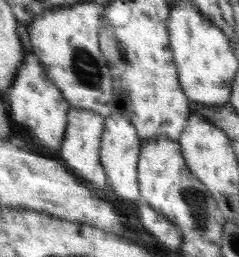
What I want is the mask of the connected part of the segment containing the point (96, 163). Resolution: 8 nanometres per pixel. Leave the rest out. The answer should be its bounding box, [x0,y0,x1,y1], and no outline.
[60,107,108,189]

